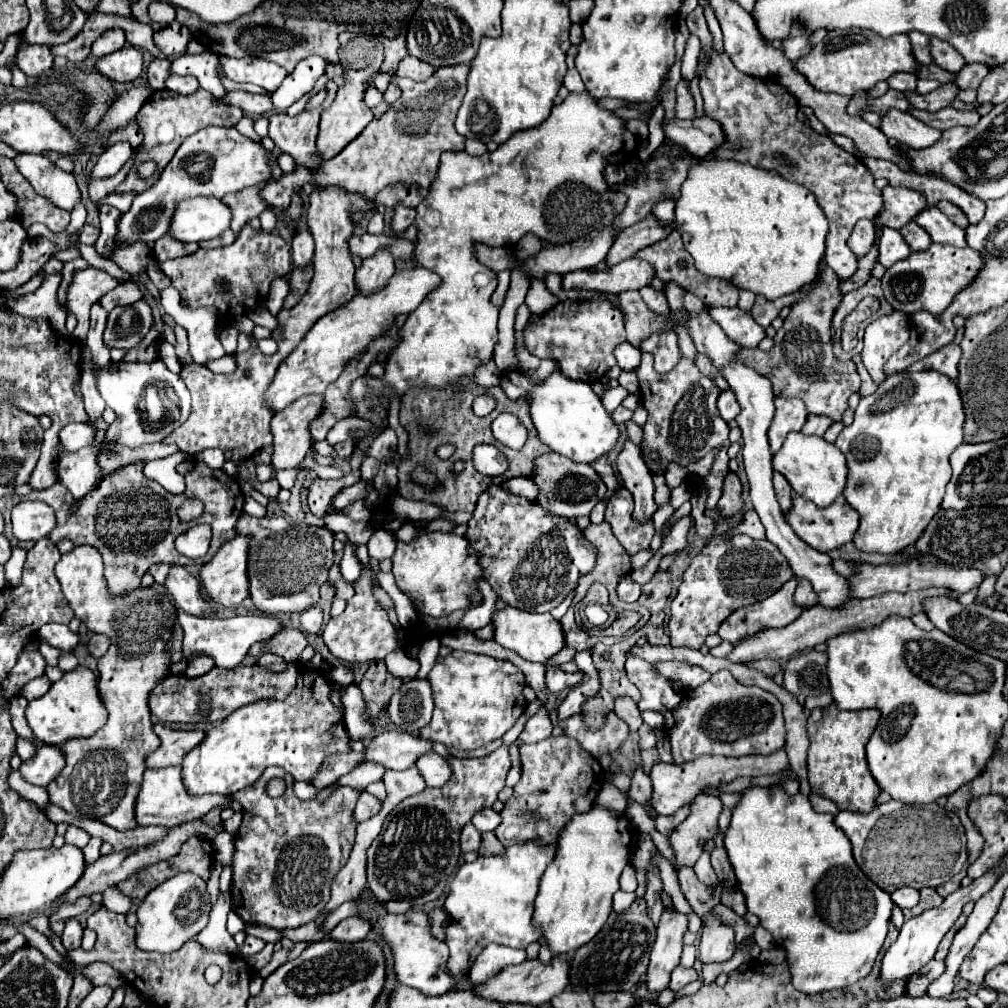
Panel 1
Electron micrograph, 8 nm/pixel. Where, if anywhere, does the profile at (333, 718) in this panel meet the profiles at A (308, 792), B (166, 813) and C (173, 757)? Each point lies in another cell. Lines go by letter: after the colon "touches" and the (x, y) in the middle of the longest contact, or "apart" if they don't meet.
A: touches (303, 780)
B: touches (198, 795)
C: touches (194, 747)

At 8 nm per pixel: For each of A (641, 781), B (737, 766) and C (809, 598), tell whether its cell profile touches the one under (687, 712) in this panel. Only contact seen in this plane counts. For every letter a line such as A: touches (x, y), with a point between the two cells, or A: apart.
A: apart
B: touches (728, 757)
C: apart

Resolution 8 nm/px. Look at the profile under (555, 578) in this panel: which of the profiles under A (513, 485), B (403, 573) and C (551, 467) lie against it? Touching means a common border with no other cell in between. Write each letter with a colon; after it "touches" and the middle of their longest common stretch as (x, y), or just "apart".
A: touches (514, 494)
B: touches (475, 554)
C: touches (549, 511)

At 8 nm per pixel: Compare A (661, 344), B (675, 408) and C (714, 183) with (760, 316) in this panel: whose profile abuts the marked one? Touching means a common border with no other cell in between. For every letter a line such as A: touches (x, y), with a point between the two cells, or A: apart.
A: apart
B: apart
C: touches (782, 296)

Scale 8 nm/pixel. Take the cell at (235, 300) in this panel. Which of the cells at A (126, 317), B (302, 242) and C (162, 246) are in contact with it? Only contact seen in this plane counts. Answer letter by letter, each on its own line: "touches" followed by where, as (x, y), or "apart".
A: apart
B: touches (290, 255)
C: touches (180, 257)

